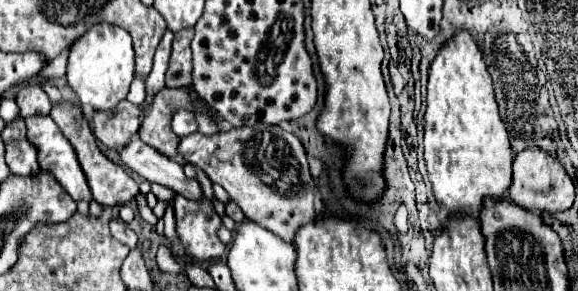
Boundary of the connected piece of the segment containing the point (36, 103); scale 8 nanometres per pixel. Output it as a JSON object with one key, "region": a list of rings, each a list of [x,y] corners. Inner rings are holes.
{"region":[[[37,83],[21,85],[17,93],[17,105],[21,107],[21,117],[33,117],[33,115],[49,115],[53,103],[49,101],[47,93]]]}

